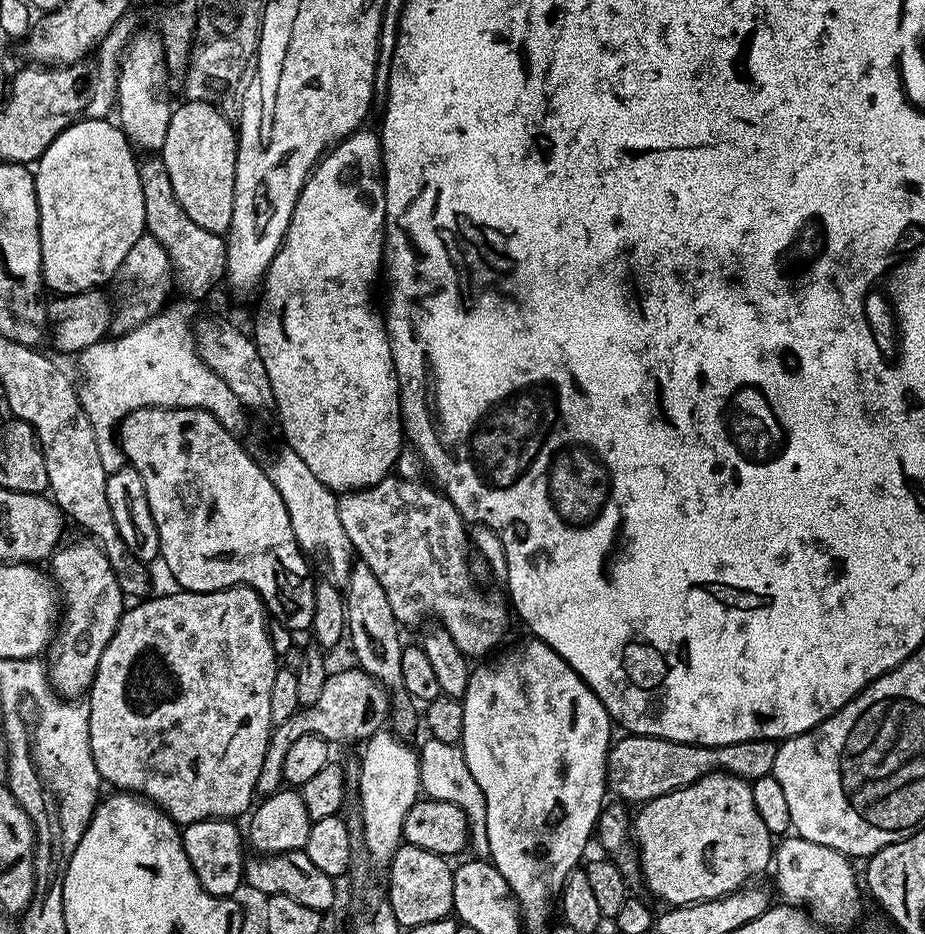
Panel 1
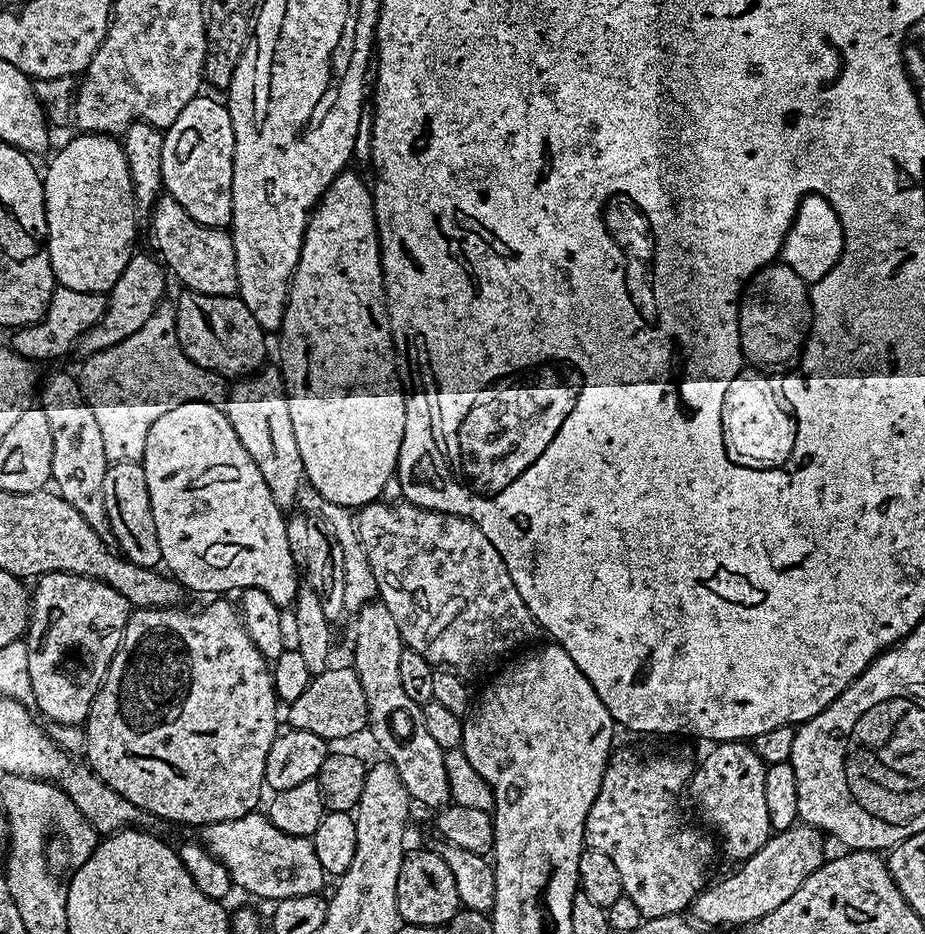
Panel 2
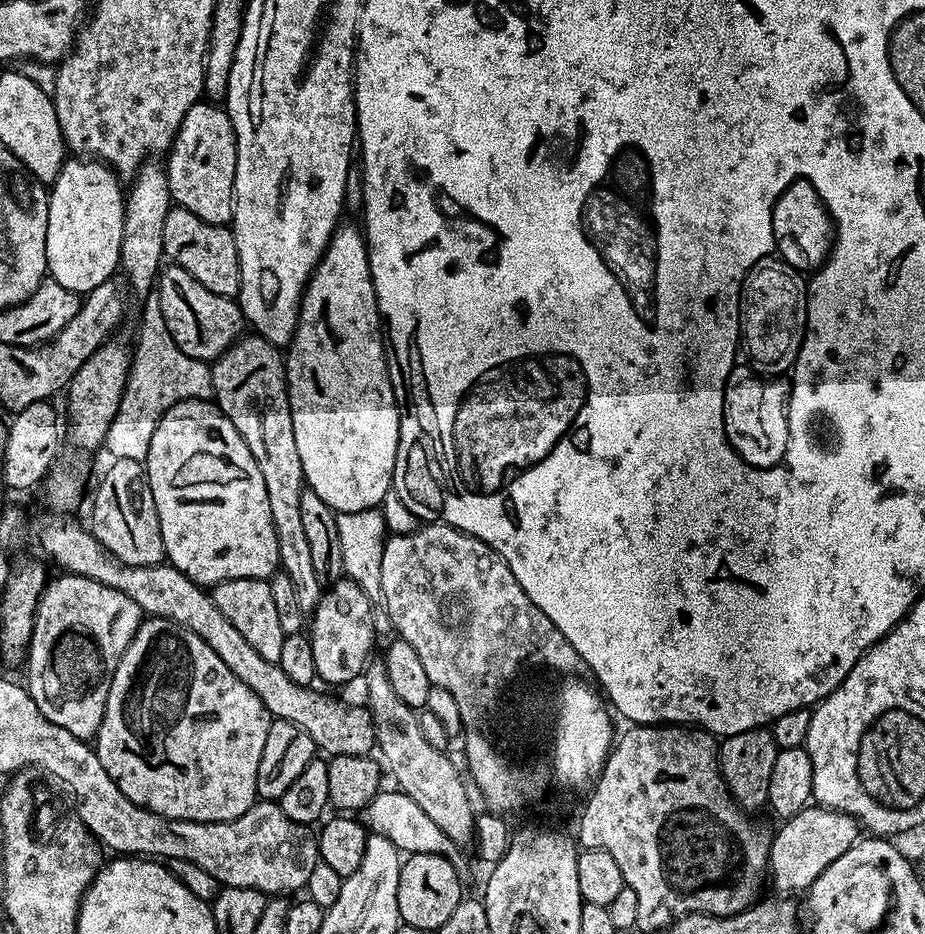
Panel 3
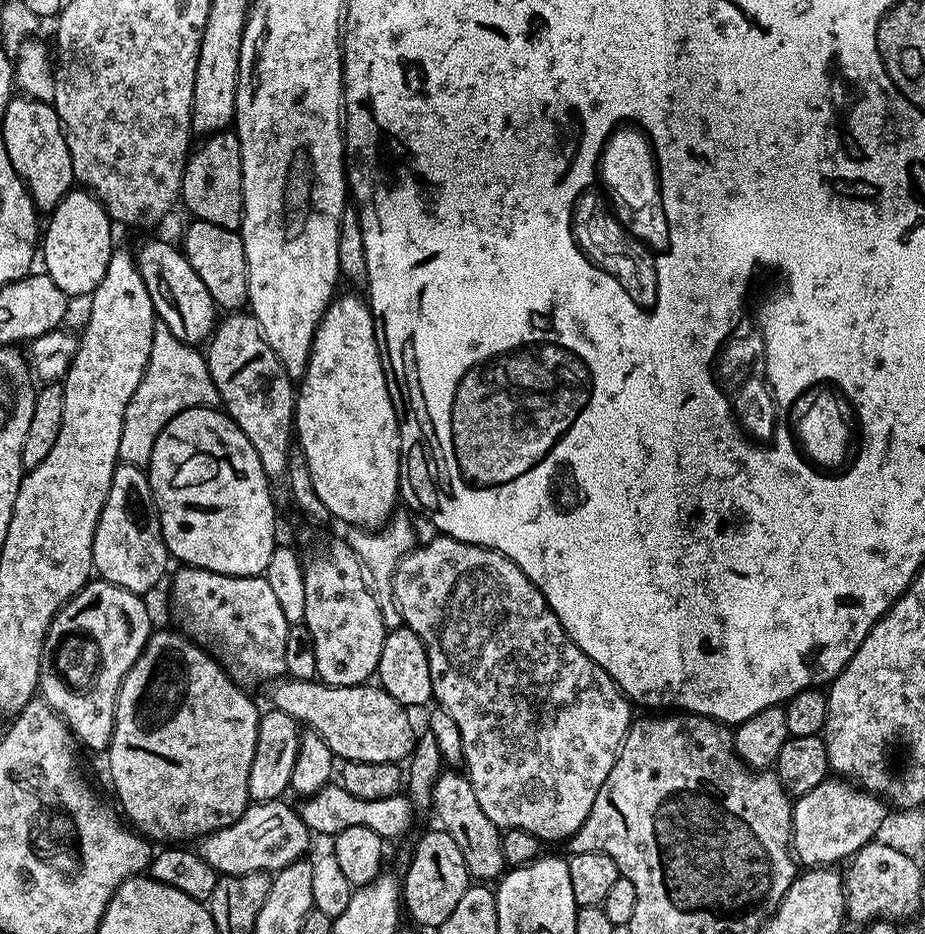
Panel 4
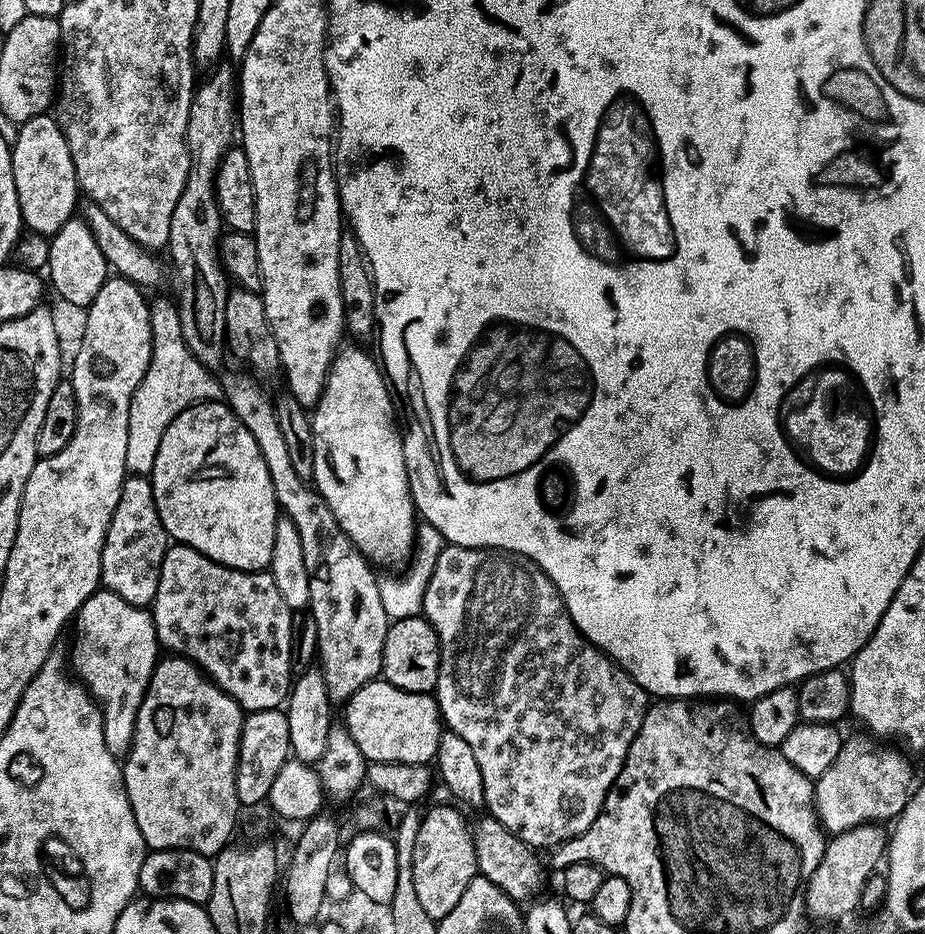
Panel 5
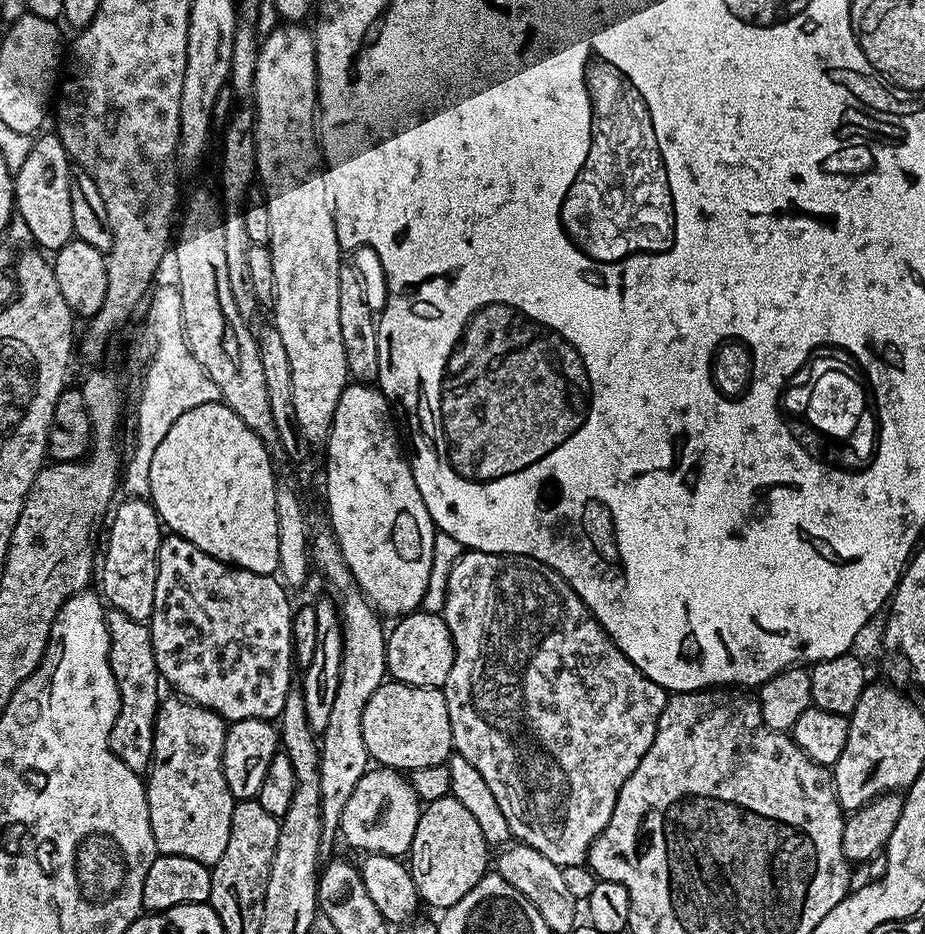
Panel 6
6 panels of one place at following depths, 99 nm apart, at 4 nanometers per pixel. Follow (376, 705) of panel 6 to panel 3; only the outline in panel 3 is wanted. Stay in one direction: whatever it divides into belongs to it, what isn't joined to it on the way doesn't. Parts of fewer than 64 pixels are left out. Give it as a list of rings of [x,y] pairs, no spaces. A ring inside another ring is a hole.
[[[68,514],[48,515],[52,516],[44,516],[36,524],[36,544],[40,547],[39,555],[45,561],[53,560],[65,573],[85,576],[126,594],[126,598],[130,598],[130,602],[138,602],[141,613],[149,617],[173,620],[178,626],[198,634],[198,638],[202,638],[202,642],[206,642],[206,646],[210,646],[210,650],[214,650],[214,654],[218,654],[218,658],[230,666],[230,671],[242,678],[242,682],[246,682],[246,686],[250,686],[258,698],[262,698],[262,706],[266,706],[272,717],[302,726],[302,730],[314,738],[321,753],[328,752],[324,754],[329,757],[342,754],[367,756],[376,748],[376,727],[372,724],[367,707],[343,704],[324,692],[315,692],[315,687],[290,682],[286,670],[282,670],[279,664],[266,662],[266,658],[262,658],[262,654],[258,654],[258,650],[254,650],[254,646],[242,638],[242,633],[231,624],[230,618],[226,618],[226,614],[214,606],[211,591],[195,584],[186,574],[182,574],[182,570],[167,562],[154,566],[124,564],[104,549],[85,525],[83,528],[78,521],[72,520],[76,518]]]

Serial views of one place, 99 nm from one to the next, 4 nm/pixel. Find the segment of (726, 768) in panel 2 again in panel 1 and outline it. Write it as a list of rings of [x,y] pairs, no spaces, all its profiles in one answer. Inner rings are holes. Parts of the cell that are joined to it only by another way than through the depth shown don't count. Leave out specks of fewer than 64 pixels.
[[[728,772],[706,774],[690,786],[639,805],[637,812],[640,813],[631,821],[630,832],[638,853],[638,872],[644,875],[645,886],[658,899],[665,900],[665,905],[697,904],[737,892],[767,868],[769,871],[773,863],[774,833],[766,830],[762,818],[758,818],[752,785]]]

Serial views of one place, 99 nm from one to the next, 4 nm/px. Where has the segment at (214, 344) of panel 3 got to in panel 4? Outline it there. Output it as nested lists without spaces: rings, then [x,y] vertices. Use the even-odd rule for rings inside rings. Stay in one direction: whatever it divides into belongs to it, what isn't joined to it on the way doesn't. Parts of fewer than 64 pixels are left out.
[[[148,240],[140,249],[135,249],[138,274],[142,274],[142,280],[146,282],[146,290],[150,290],[150,302],[154,302],[156,319],[164,324],[172,334],[184,344],[200,346],[211,337],[218,325],[218,309],[214,298],[210,298],[210,290],[202,286],[202,278],[194,274],[194,266],[184,257],[183,251],[164,240]]]

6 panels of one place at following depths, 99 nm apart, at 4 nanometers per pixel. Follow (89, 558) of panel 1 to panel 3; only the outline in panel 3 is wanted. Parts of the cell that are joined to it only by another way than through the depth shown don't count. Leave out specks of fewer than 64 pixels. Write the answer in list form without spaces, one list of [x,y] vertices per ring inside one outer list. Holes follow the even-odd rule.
[[[71,574],[47,581],[26,653],[26,687],[38,710],[54,726],[70,730],[79,740],[95,737],[102,726],[114,670],[118,670],[118,662],[139,630],[141,619],[138,602],[130,602],[126,594],[102,586],[102,582]]]

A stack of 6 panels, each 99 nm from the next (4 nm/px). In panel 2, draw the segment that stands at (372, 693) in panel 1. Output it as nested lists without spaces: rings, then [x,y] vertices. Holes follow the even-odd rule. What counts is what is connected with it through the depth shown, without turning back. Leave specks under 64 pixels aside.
[[[329,666],[322,674],[312,677],[306,691],[294,703],[287,705],[288,728],[310,730],[310,734],[318,734],[329,742],[348,740],[368,728],[368,707],[366,694],[362,694],[362,682],[355,667],[347,667]]]

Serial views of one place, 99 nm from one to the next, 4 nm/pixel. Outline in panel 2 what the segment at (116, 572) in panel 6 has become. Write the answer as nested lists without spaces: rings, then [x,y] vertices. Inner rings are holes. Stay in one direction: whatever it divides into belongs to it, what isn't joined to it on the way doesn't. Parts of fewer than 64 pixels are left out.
[[[135,459],[109,463],[104,489],[106,514],[110,518],[115,547],[130,562],[143,568],[156,568],[161,563],[158,530],[154,530],[154,514],[150,506],[150,490],[146,486],[143,463]]]

